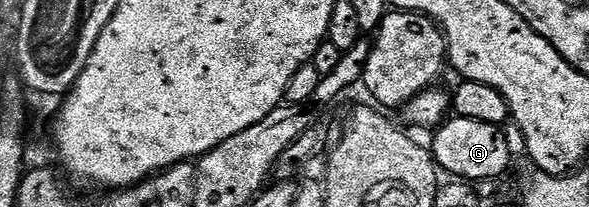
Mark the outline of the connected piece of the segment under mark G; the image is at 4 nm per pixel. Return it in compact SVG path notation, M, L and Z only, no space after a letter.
M450 118L436 128L437 135L431 142L433 158L446 176L457 181L478 181L477 179L497 179L509 167L513 151L509 148L509 139L498 125L487 125L483 121Z

